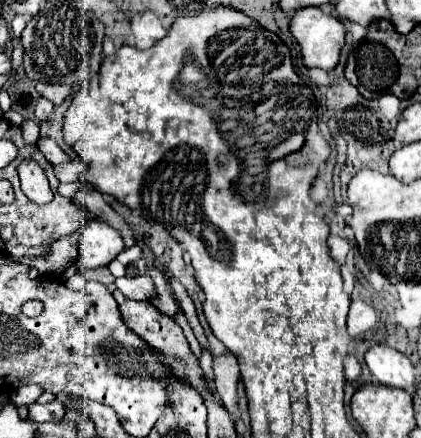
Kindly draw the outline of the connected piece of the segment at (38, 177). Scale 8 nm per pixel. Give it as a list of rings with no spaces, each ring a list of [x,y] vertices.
[[[24,159],[18,165],[18,175],[20,175],[20,187],[32,203],[48,203],[52,199],[46,173],[34,159]]]

